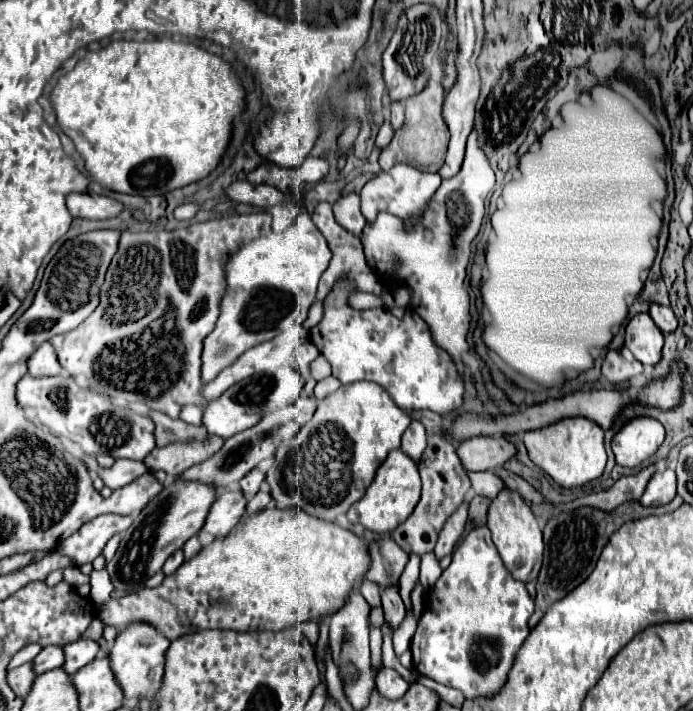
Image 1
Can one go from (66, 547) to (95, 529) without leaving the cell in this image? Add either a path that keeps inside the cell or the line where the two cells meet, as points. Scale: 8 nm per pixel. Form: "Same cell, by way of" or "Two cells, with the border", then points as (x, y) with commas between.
Same cell, by way of (81, 541)

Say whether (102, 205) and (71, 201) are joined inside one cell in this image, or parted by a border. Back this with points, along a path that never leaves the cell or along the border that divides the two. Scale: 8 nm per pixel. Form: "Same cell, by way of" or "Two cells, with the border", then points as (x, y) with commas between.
Same cell, by way of (85, 205)

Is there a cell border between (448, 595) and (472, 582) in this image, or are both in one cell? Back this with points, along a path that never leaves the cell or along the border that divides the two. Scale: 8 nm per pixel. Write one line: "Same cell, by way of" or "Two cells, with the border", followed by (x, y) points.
Same cell, by way of (463, 597), (480, 593), (474, 581)

